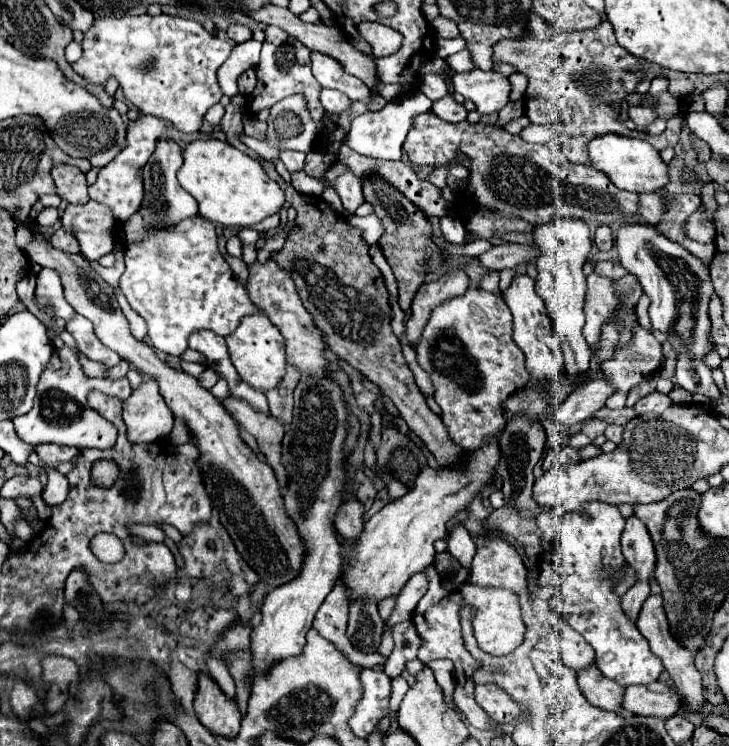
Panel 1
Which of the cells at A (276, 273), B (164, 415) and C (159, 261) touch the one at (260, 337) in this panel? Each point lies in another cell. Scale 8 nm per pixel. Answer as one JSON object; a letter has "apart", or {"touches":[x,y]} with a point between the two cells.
{"A":{"touches":[280,334]},"B":"apart","C":{"touches":[241,322]}}

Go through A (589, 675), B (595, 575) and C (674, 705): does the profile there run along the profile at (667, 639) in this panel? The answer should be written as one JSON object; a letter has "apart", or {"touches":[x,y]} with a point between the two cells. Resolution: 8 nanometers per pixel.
{"A":"apart","B":{"touches":[649,646]},"C":{"touches":[679,695]}}

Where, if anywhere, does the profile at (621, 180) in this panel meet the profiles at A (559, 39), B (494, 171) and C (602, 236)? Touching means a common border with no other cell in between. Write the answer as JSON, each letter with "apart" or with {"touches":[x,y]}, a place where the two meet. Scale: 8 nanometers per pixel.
{"A":{"touches":[606,134]},"B":{"touches":[612,182]},"C":"apart"}

